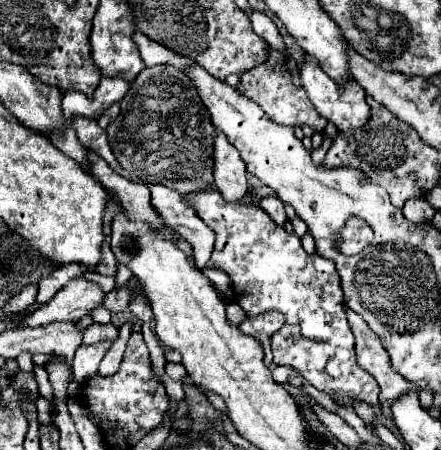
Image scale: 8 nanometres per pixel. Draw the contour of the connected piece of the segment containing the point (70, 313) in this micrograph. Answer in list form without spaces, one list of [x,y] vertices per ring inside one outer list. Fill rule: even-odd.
[[[83,277],[71,279],[49,303],[25,317],[21,327],[37,327],[53,321],[79,321],[89,311],[99,307],[103,303],[103,297],[105,293],[97,283],[91,283]]]

